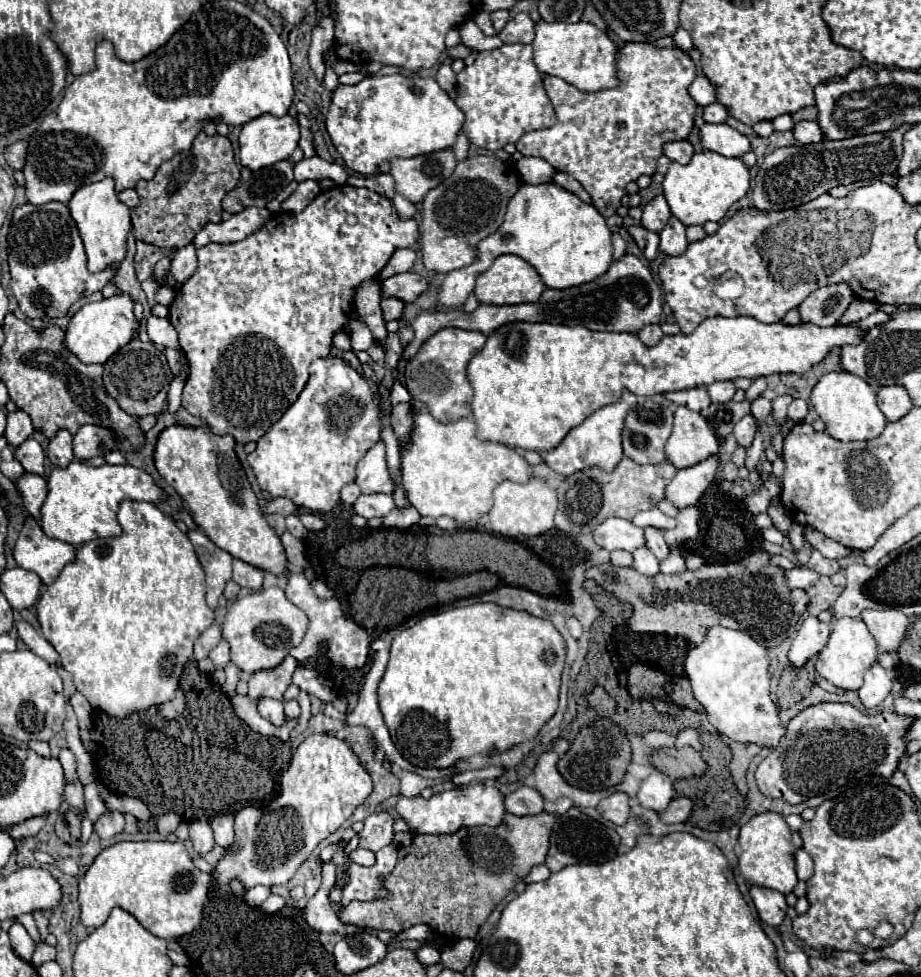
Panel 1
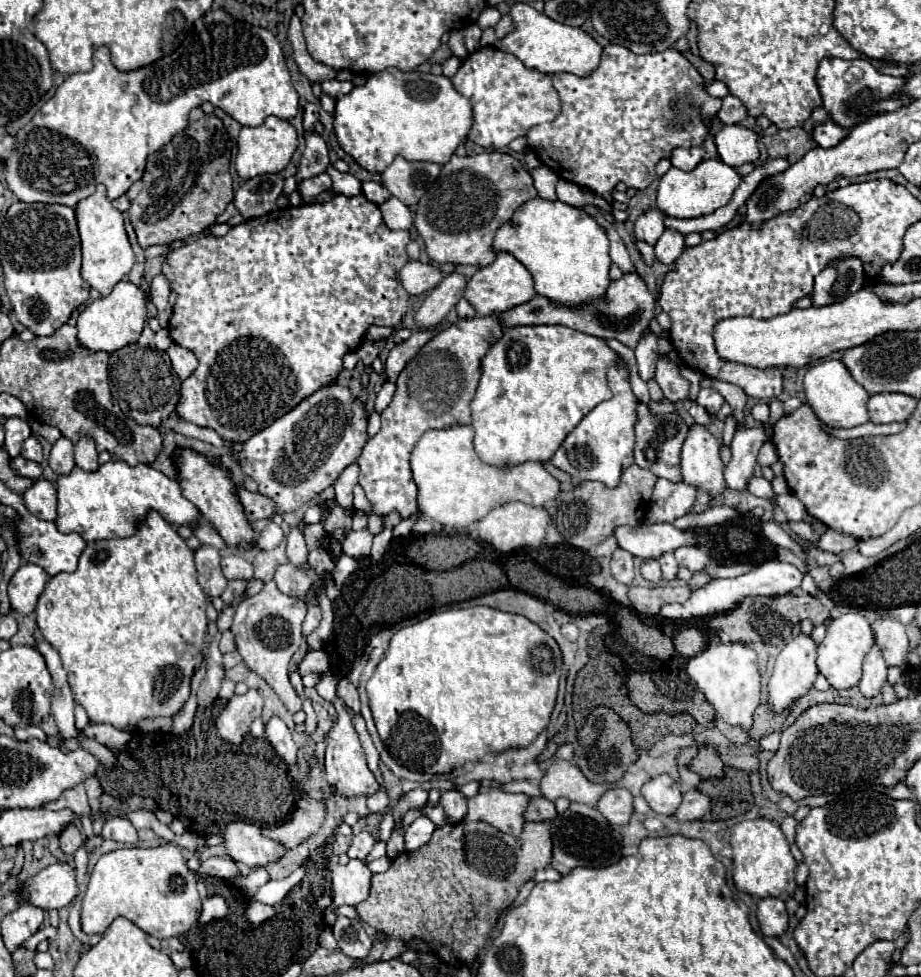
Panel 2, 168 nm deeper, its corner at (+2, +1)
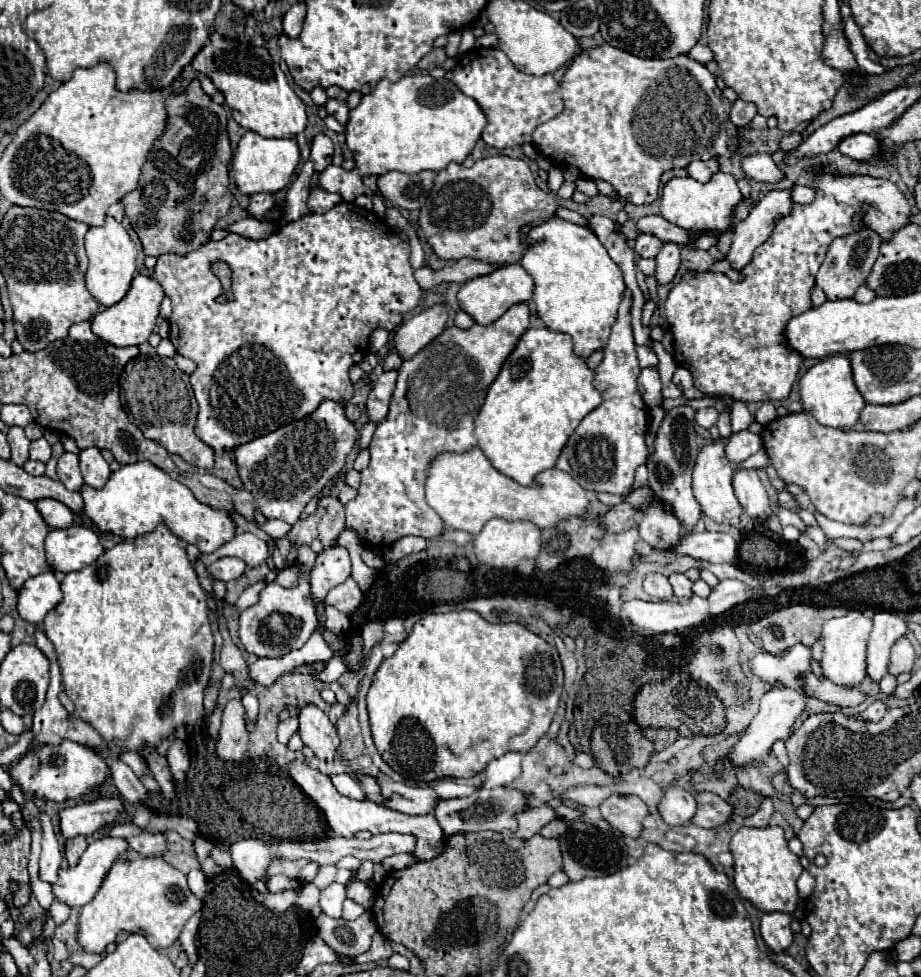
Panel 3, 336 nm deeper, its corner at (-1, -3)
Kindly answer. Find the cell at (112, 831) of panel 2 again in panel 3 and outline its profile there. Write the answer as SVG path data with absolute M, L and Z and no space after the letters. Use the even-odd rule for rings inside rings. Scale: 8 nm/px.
M142 833L142 835L130 837L128 843L130 843L130 849L138 851L144 857L158 857L158 855L164 855L168 851L166 849L166 837L162 833L156 833L156 835Z

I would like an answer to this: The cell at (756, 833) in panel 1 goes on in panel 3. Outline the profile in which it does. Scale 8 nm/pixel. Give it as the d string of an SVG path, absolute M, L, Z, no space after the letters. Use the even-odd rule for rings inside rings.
M740 827L730 841L730 851L734 855L734 885L744 899L764 913L794 913L800 901L796 879L804 869L798 857L788 849L782 827Z

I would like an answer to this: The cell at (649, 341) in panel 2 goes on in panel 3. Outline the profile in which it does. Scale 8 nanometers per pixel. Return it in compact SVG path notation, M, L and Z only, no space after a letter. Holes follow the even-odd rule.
M642 369L638 375L638 387L642 393L642 399L646 407L658 407L662 405L662 385L660 385L660 375L656 369Z

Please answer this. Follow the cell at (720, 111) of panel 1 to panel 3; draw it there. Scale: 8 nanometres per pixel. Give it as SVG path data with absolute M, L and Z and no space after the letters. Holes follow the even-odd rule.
M736 99L732 103L732 113L730 113L730 121L738 127L746 127L754 115L756 115L756 105L754 103L748 103L748 101L742 101L742 99Z

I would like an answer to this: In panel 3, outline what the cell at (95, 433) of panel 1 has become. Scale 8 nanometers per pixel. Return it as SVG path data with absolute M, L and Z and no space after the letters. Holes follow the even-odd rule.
M96 447L80 451L80 471L82 471L84 483L92 489L102 489L112 473Z

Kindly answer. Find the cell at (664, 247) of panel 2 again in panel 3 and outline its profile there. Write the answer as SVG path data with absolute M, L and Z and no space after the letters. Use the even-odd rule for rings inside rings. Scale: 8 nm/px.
M664 243L656 255L656 281L660 285L670 283L680 267L680 247L676 243Z

